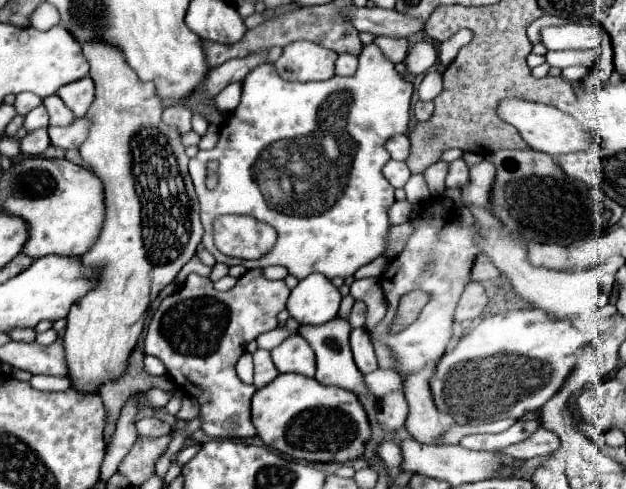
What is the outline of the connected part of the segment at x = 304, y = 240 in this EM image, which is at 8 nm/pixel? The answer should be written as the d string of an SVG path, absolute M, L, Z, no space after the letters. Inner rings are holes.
M365 45L363 49L363 55L359 55L359 69L355 75L351 77L331 77L327 81L311 81L311 83L291 83L291 81L283 81L277 73L275 73L275 67L271 63L267 65L261 65L261 69L253 69L245 79L243 79L243 95L241 95L241 103L239 107L231 113L231 117L223 123L221 127L221 135L219 135L219 143L211 149L211 151L199 151L191 161L189 161L189 175L193 179L193 185L195 185L195 191L197 191L197 197L199 197L199 207L201 207L201 223L203 223L203 245L209 253L213 253L213 257L221 263L227 263L227 265L243 265L245 269L263 269L263 267L269 267L269 265L283 265L289 275L297 277L297 279L305 279L307 275L311 273L323 273L325 277L333 279L333 277L341 277L341 279L347 279L347 277L353 277L355 271L363 265L367 265L369 261L373 261L375 257L383 255L385 247L387 247L387 235L389 235L389 217L387 217L387 211L389 207L395 203L395 197L393 197L393 187L391 183L383 177L381 169L383 165L391 159L387 149L383 147L383 143L387 139L391 139L393 135L399 135L399 133L407 133L409 131L409 109L411 109L411 95L413 95L413 85L403 81L399 77L399 73L395 71L395 67L383 57L383 53L379 53L379 47L377 45ZM211 159L217 159L219 161L219 169L217 169L217 187L213 191L209 191L205 187L205 183L201 181L201 177L207 177L207 161ZM221 213L233 213L233 215L249 215L249 217L255 217L259 221L265 221L269 225L273 225L277 229L277 243L275 243L275 249L267 255L263 255L261 259L257 261L245 261L245 259L237 259L237 257L227 257L223 253L219 253L211 241L211 219L215 219L217 215Z

